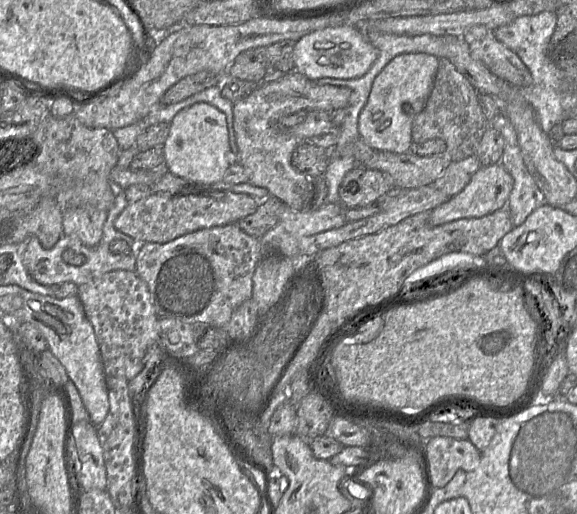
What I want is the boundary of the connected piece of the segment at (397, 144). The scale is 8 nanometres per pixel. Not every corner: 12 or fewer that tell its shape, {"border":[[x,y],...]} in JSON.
{"border":[[394,57],[358,121],[374,150],[405,153],[439,58]]}

